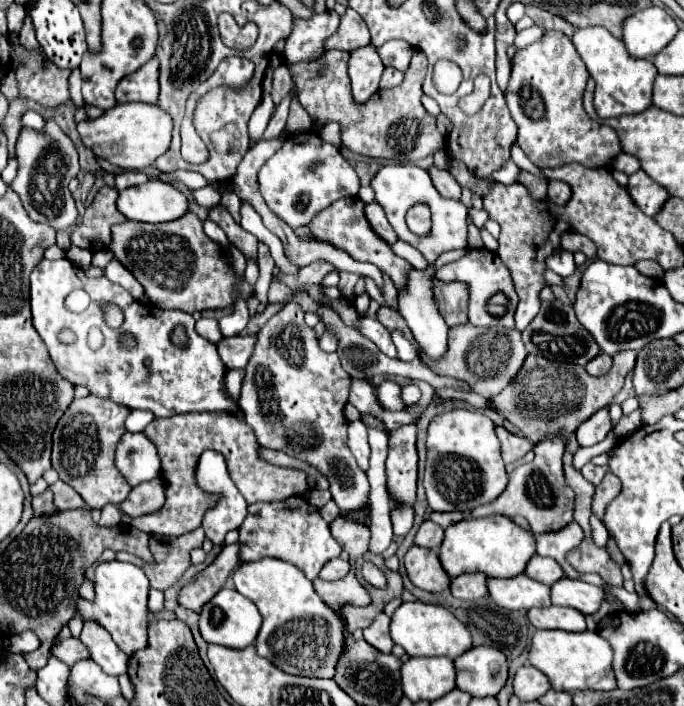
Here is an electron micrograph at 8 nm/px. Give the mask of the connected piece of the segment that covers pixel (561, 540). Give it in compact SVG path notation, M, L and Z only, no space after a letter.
M574 521L574 523L570 523L568 527L564 527L564 531L556 531L556 533L552 533L552 535L538 535L538 537L536 537L536 547L538 547L538 553L540 553L542 557L552 557L552 559L556 559L556 561L564 567L564 571L566 571L566 575L568 575L570 579L588 581L588 583L592 583L592 585L602 587L604 583L602 583L600 575L596 575L596 573L580 573L580 571L576 571L576 569L566 561L566 553L568 553L570 549L574 549L576 545L580 545L582 539L584 539L584 533L582 533L580 525Z

